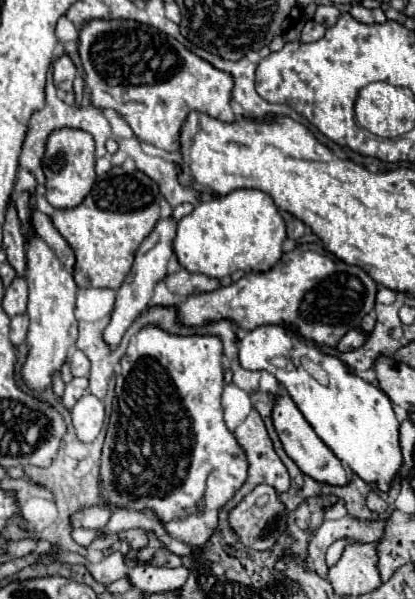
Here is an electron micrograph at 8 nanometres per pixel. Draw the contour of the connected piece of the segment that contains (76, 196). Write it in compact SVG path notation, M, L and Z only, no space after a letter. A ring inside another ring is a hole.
M59 129L49 135L47 151L43 157L43 169L47 175L47 201L55 209L77 207L95 183L95 141L89 133L79 129Z

